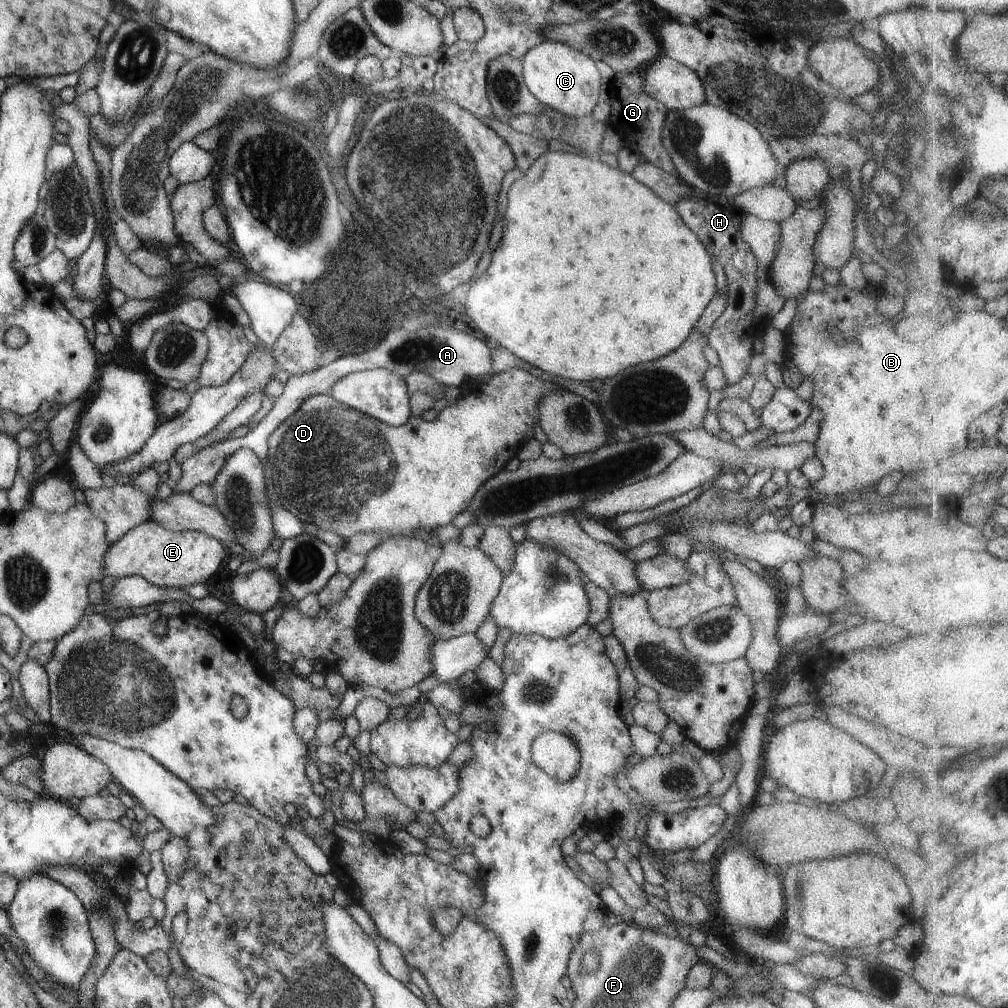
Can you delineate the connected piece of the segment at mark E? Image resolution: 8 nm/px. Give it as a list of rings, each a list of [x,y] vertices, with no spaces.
[[[153,520],[137,524],[119,540],[112,543],[104,554],[103,575],[116,579],[136,575],[147,580],[152,586],[167,588],[183,588],[190,585],[203,585],[227,558],[227,548],[198,531],[172,532]]]

